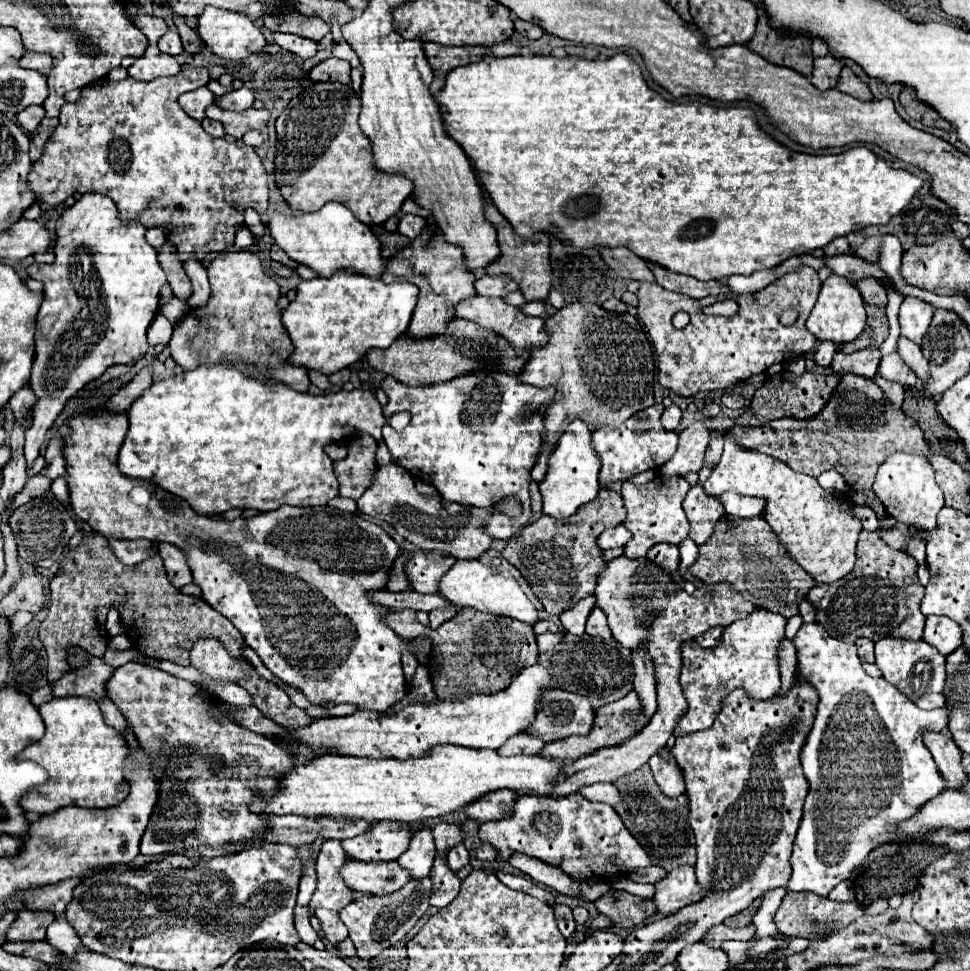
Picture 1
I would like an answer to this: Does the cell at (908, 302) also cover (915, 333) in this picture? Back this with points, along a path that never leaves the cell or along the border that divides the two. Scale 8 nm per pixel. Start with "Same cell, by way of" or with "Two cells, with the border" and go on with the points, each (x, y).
Same cell, by way of (912, 330)

